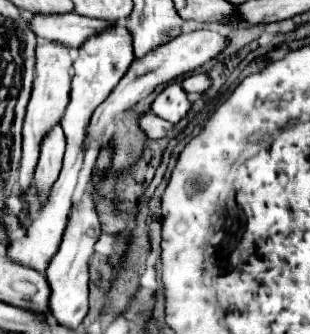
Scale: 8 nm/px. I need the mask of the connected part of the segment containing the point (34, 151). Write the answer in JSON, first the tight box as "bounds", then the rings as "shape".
{"bounds":[20,44,72,194],"shape":[[[44,44],[36,48],[36,82],[32,88],[32,98],[28,104],[28,112],[24,118],[24,142],[22,142],[22,166],[20,166],[20,192],[28,194],[32,190],[34,182],[34,170],[40,156],[40,144],[44,136],[60,124],[64,110],[68,106],[70,96],[70,68],[72,68],[72,56],[70,48],[64,48],[60,44]]]}

